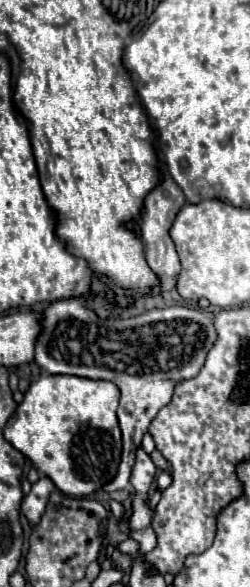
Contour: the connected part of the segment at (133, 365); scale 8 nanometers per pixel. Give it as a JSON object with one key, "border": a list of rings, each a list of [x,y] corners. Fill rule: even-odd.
{"border":[[[78,299],[50,303],[40,317],[40,335],[36,339],[36,365],[56,375],[76,375],[86,379],[104,379],[120,389],[118,421],[124,449],[118,475],[104,491],[124,489],[134,467],[136,449],[148,431],[150,421],[162,405],[170,403],[174,385],[194,377],[204,365],[206,353],[216,341],[216,329],[210,315],[190,307],[154,309],[130,319],[100,319]]]}

